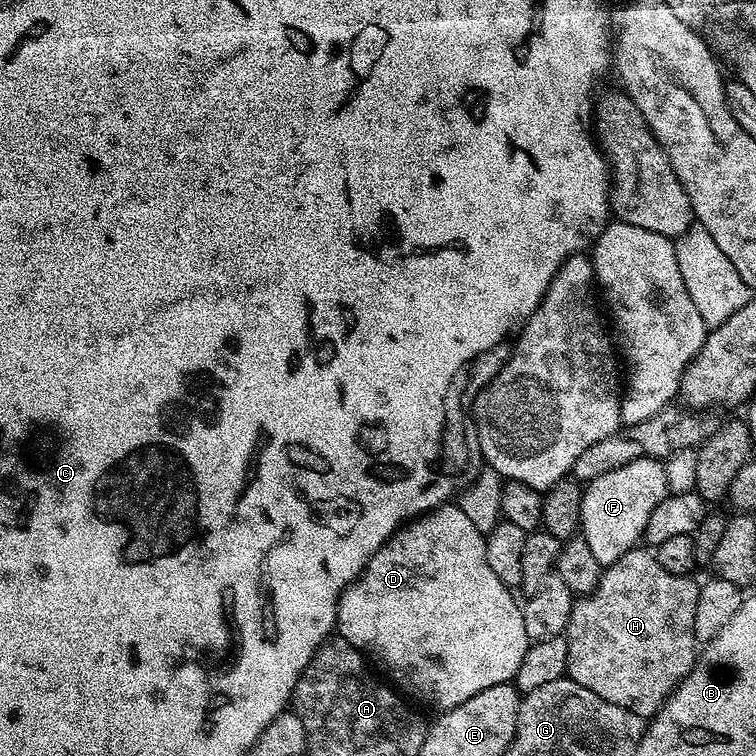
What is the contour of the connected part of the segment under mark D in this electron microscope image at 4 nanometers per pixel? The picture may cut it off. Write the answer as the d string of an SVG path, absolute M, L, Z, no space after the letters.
M445 502L439 508L433 508L431 512L426 512L423 516L407 521L373 554L356 581L348 585L344 589L344 593L340 595L335 626L339 639L350 642L369 657L377 656L392 671L391 683L401 693L407 694L409 697L417 696L418 699L433 704L436 710L453 708L466 702L466 698L474 698L474 694L478 694L482 690L490 690L490 686L515 681L518 666L522 666L522 658L526 658L526 650L530 641L526 634L524 609L518 600L516 604L515 598L512 597L515 596L513 589L498 582L498 574L494 574L494 570L490 570L490 562L486 562L485 539L485 533L480 532L478 526L474 526L474 522L470 522L470 518L466 518L466 514L462 514L459 503Z

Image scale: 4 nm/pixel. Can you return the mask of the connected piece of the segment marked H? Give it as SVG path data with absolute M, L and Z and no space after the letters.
M644 546L631 548L626 554L622 554L622 558L618 558L618 562L607 565L601 571L600 581L593 592L588 596L579 597L572 605L572 613L566 633L568 641L567 679L578 682L578 686L586 686L586 690L590 690L590 694L598 694L598 698L606 698L606 702L614 702L614 706L622 706L626 710L645 718L655 716L656 711L667 702L669 694L687 678L690 670L696 665L698 641L694 634L694 610L698 606L700 584L694 581L695 579L692 576L670 574L670 570L664 569L662 562L658 562L655 551Z

